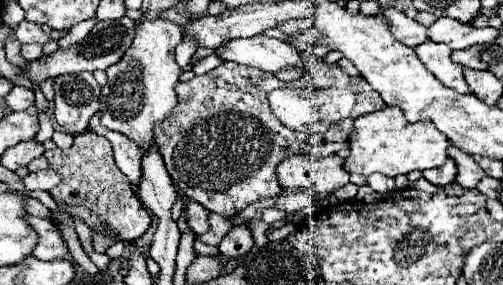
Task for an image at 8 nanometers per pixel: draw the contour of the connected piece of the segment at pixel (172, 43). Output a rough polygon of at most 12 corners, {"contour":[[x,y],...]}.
{"contour":[[140,23],[106,69],[100,123],[156,145],[178,103],[182,29]]}

